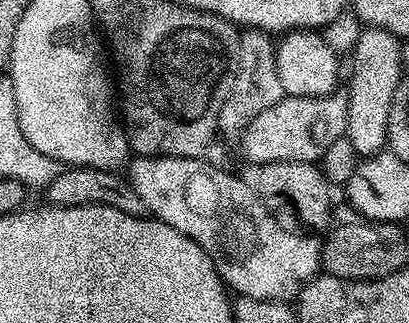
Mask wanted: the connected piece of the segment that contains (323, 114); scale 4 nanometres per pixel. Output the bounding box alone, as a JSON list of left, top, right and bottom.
[238,93,347,165]

